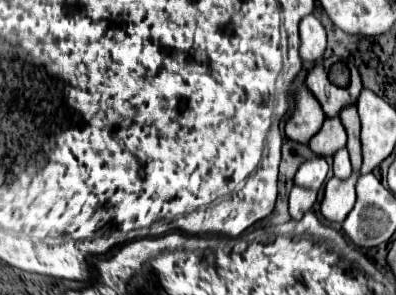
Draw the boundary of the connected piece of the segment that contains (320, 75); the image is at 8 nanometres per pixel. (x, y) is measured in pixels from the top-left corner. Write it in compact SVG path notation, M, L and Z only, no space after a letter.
M319 59L313 65L313 69L309 71L309 75L305 79L305 85L317 97L317 101L321 103L321 107L323 107L327 117L337 115L345 105L357 101L357 89L337 87L327 79L327 69L325 69L325 61L323 59Z

